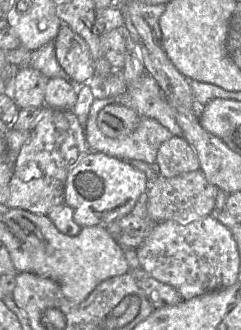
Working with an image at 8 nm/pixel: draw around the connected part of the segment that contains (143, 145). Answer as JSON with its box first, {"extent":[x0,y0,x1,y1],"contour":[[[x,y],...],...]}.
{"extent":[85,81,173,164],"contour":[[[137,81],[127,87],[126,92],[119,98],[105,98],[105,99],[95,99],[91,105],[90,112],[88,115],[87,125],[85,128],[85,136],[87,144],[91,151],[99,151],[105,153],[106,155],[116,157],[118,159],[134,159],[141,160],[148,164],[153,164],[156,162],[158,149],[163,142],[170,139],[173,134],[157,120],[149,117],[141,117],[135,130],[125,137],[110,138],[105,136],[99,129],[97,125],[97,118],[99,112],[107,105],[115,103],[119,100],[130,100],[131,91],[136,88]]]}

